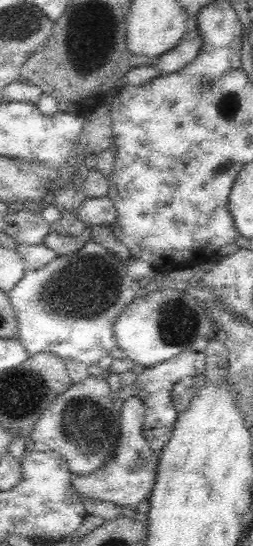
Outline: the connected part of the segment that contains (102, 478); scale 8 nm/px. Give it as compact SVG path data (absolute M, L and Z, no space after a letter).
M136 396L125 400L122 412L119 413L120 438L113 459L93 473L84 476L74 474L72 477L73 488L79 494L79 499L93 498L111 502L119 508L135 509L138 503L150 497L156 482L159 457L151 450L144 436L145 410L143 400Z

